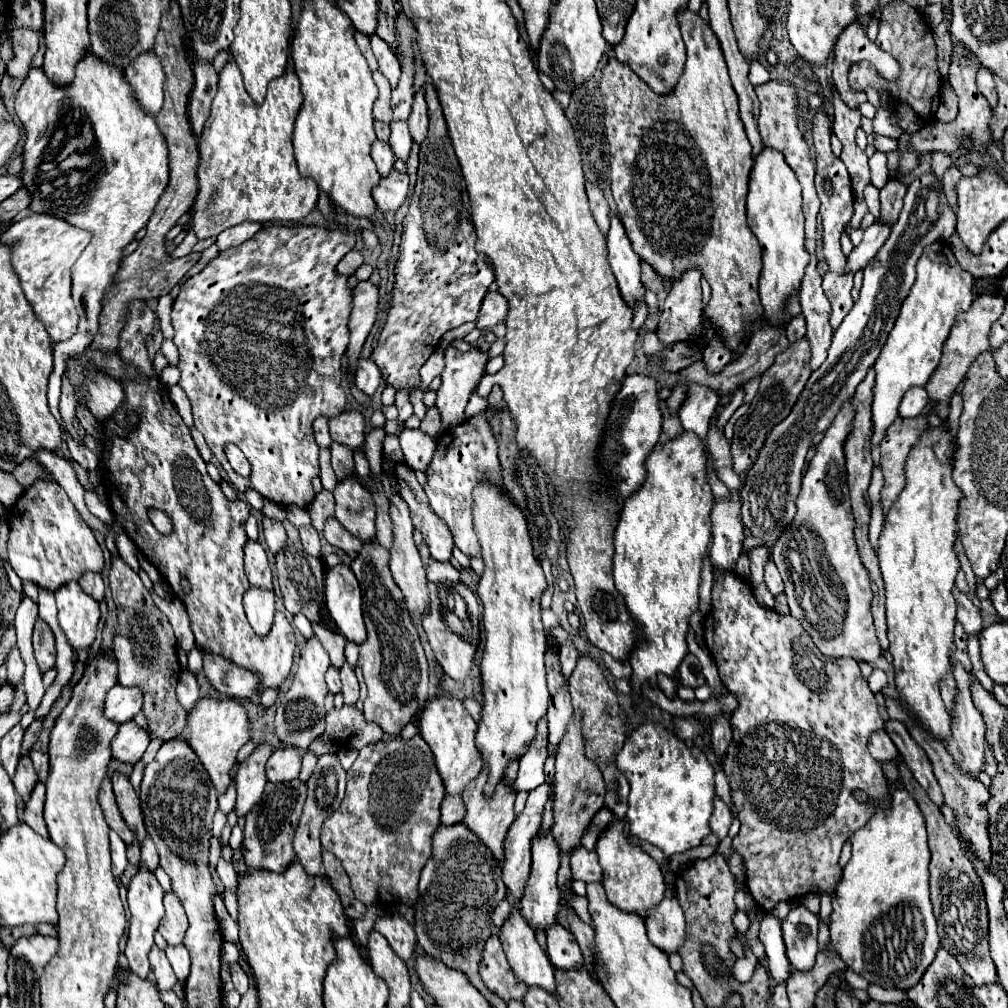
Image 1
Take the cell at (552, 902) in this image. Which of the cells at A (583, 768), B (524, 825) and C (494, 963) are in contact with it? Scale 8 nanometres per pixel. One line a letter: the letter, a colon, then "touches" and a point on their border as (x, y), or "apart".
A: touches (556, 841)
B: touches (530, 866)
C: apart

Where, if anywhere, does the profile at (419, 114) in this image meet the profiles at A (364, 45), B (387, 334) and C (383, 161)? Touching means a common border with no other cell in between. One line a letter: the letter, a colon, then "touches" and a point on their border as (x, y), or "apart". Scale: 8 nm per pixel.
A: apart
B: touches (427, 115)
C: apart

